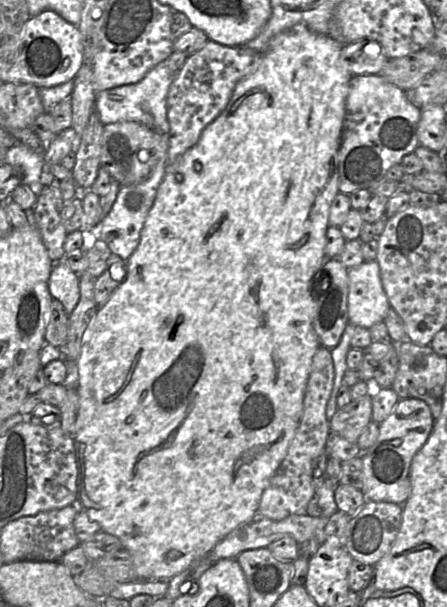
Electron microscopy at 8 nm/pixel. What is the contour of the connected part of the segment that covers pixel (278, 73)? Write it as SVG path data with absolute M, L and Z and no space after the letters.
M303 24L294 25L271 38L265 51L259 52L257 55L256 69L237 83L226 108L203 130L199 141L177 159L168 162L164 178L160 183L154 203L141 230L140 242L127 260L126 278L114 291L108 302L98 308L95 317L84 334L81 352L75 362L79 411L73 439L78 462L78 501L81 504L80 509L85 509L89 517L100 524L101 531L110 533L120 539L124 548L132 556L138 580L168 581L186 569L193 560L211 551L220 540L234 529L250 522L258 514L262 493L285 458L289 445L300 424L303 415L305 389L311 371L312 360L318 348L322 346L314 330L316 294L313 282L316 280L317 273L327 258L324 253L324 247L329 226L329 212L331 203L339 192L338 151L341 146L345 103L349 93L350 80L354 76L344 65L341 53L342 47L343 44L337 40L327 35L314 33Z

